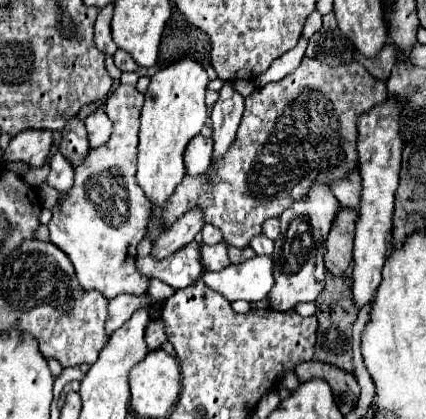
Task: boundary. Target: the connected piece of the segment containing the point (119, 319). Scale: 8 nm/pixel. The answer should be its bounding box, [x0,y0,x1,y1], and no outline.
[106,295,150,333]

